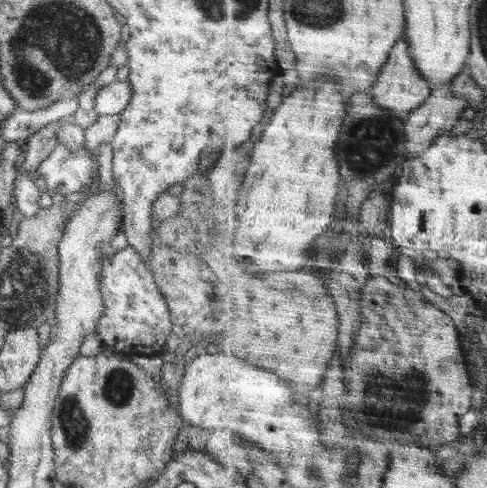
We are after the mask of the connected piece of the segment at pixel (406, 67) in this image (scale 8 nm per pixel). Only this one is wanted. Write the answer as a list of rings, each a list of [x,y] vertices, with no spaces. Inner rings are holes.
[[[406,35],[401,38],[394,47],[390,60],[382,72],[374,88],[372,95],[379,106],[391,110],[395,116],[407,119],[411,113],[420,108],[433,93],[433,87],[428,78],[422,75],[422,70],[413,59],[412,46],[409,46],[409,39]]]

